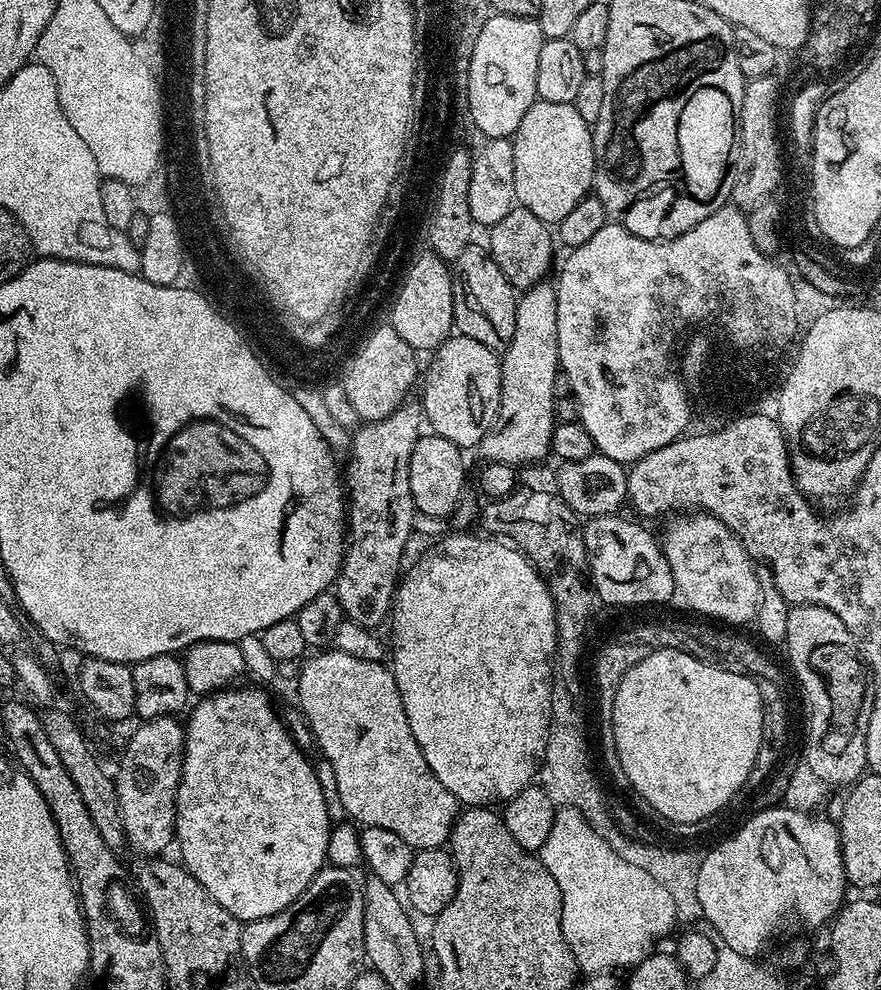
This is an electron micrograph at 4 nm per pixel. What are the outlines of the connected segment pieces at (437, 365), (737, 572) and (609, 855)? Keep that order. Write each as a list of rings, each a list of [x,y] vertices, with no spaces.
[[[453,334],[431,353],[428,373],[423,373],[422,416],[435,435],[454,442],[462,450],[475,449],[492,428],[500,409],[500,361],[482,342]]]
[[[684,512],[673,515],[669,520],[660,541],[671,573],[674,574],[677,593],[681,598],[683,596],[694,611],[704,615],[701,617],[728,626],[751,623],[762,599],[762,585],[757,580],[755,563],[742,546],[741,540],[720,519],[707,512]]]
[[[561,807],[559,811],[557,811],[556,817],[554,818],[554,826],[550,826],[550,834],[546,838],[544,845],[540,847],[538,855],[546,866],[546,870],[550,870],[550,874],[554,874],[554,882],[558,882],[558,890],[562,890],[562,934],[574,954],[576,967],[581,973],[612,974],[617,971],[615,968],[631,970],[635,968],[637,964],[641,964],[647,956],[657,951],[659,944],[656,943],[658,943],[672,927],[677,927],[678,921],[676,919],[675,902],[670,896],[669,891],[667,891],[661,883],[650,878],[650,874],[646,874],[645,870],[642,870],[641,867],[634,866],[633,863],[626,862],[625,859],[620,858],[606,841],[596,834],[594,829],[588,825],[586,818],[579,813],[578,809]]]

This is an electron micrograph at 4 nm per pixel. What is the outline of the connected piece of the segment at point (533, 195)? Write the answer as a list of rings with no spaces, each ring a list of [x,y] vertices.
[[[537,99],[526,110],[522,126],[511,137],[514,150],[514,194],[516,204],[530,210],[549,226],[558,226],[578,202],[593,191],[596,155],[592,128],[578,114],[575,103],[559,104]]]

